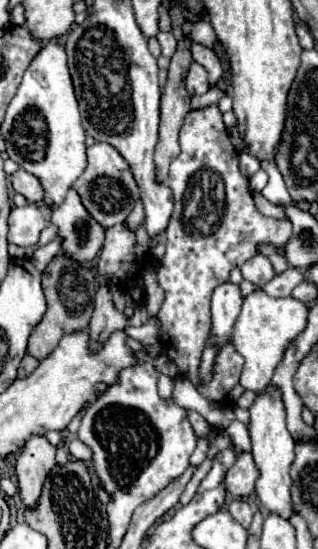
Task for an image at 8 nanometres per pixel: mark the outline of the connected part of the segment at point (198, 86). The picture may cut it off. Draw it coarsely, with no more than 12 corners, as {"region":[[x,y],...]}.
{"region":[[199,63],[189,67],[185,89],[189,95],[209,91],[207,71]]}

